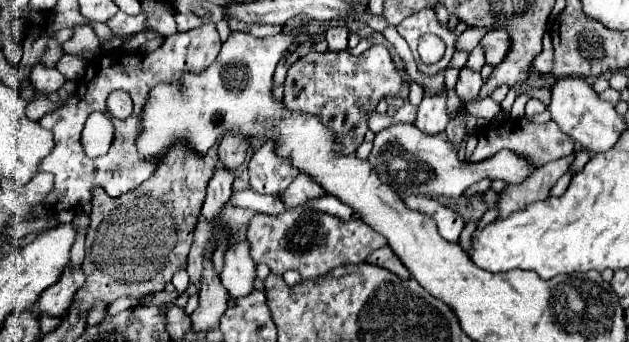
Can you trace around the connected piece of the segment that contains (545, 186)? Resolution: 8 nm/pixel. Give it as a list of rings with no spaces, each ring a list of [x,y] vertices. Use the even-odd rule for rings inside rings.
[[[574,154],[566,156],[562,160],[554,160],[548,162],[546,166],[534,170],[530,174],[528,180],[524,180],[522,184],[510,184],[502,194],[500,194],[500,218],[506,218],[510,212],[514,210],[522,210],[524,206],[528,206],[530,202],[536,200],[546,200],[550,188],[556,184],[556,180],[568,172],[570,162],[574,162]]]

